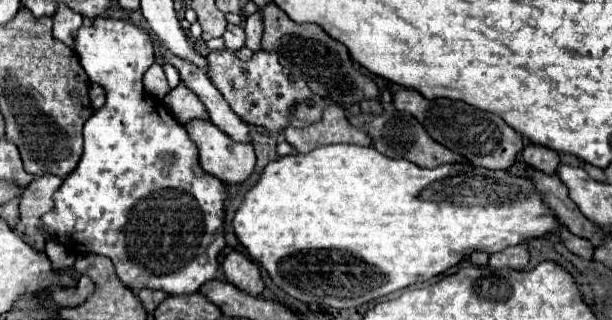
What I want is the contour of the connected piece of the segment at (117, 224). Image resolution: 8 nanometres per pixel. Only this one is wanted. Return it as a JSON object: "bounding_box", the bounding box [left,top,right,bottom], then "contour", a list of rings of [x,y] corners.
{"bounding_box":[42,18,224,294],"contour":[[[96,18],[92,24],[80,26],[80,30],[76,32],[76,54],[78,60],[84,68],[84,72],[88,74],[88,78],[96,84],[100,84],[106,90],[106,104],[96,110],[84,124],[84,154],[82,160],[78,162],[76,170],[72,174],[68,174],[64,178],[64,184],[58,188],[58,192],[54,194],[54,200],[58,200],[58,206],[42,216],[42,228],[60,244],[64,244],[70,252],[94,252],[100,256],[108,256],[114,266],[116,266],[116,274],[120,278],[120,282],[130,288],[132,292],[142,290],[142,288],[150,288],[150,290],[162,290],[166,294],[194,294],[198,292],[198,288],[216,278],[218,272],[218,252],[224,248],[224,228],[222,228],[222,216],[224,216],[224,184],[204,172],[200,168],[198,162],[198,148],[196,144],[188,138],[188,134],[184,132],[184,128],[170,116],[170,112],[164,108],[164,104],[156,98],[148,98],[148,94],[144,94],[144,86],[142,86],[142,78],[146,74],[146,70],[152,66],[154,62],[154,46],[150,36],[136,28],[134,24],[122,22],[122,20],[114,20],[114,18]]]}

